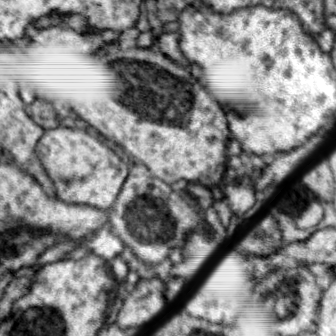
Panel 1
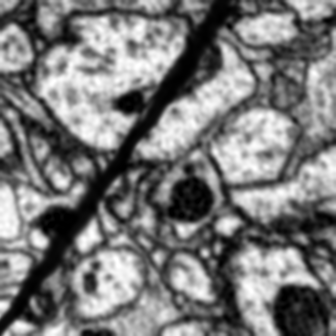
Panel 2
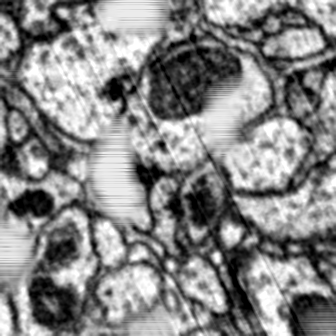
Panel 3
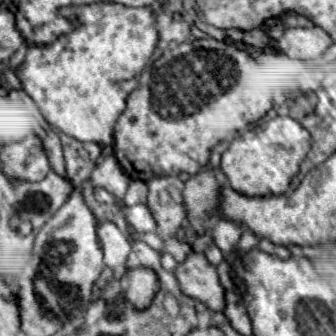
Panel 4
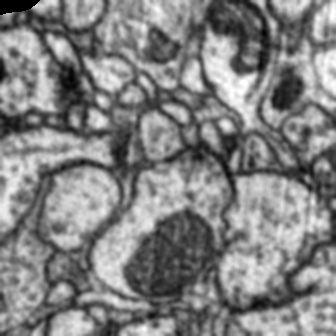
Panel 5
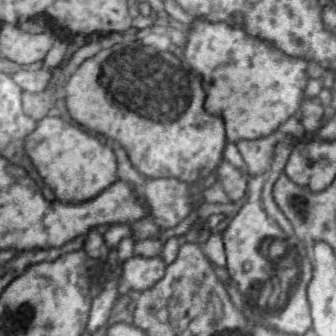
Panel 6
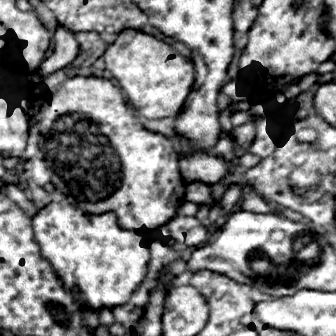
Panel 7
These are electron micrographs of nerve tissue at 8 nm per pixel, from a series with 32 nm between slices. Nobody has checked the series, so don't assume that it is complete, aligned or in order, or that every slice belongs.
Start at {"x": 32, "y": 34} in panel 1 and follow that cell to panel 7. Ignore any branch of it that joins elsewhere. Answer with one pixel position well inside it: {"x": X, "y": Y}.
{"x": 34, "y": 38}

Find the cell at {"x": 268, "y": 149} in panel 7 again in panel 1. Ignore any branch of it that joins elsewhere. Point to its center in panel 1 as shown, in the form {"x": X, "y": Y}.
{"x": 146, "y": 302}

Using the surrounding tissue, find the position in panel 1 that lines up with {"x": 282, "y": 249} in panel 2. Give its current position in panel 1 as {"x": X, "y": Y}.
{"x": 58, "y": 270}

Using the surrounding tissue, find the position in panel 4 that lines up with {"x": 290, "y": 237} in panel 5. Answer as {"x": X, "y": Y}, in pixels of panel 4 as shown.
{"x": 71, "y": 67}

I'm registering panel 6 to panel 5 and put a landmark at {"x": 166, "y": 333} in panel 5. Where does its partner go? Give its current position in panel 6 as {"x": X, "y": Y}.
{"x": 118, "y": 10}

